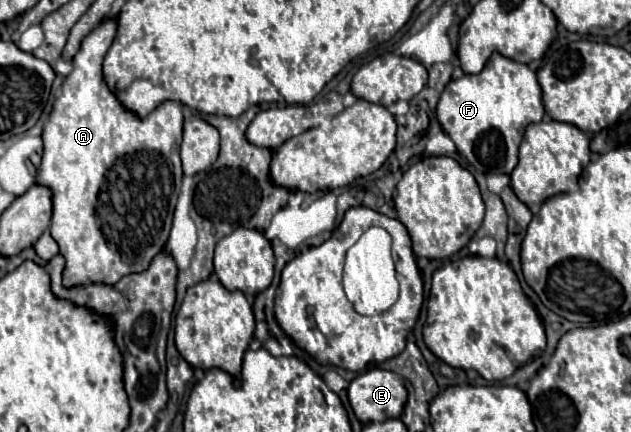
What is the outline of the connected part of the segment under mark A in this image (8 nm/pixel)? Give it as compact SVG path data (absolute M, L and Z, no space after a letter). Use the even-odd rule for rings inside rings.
M107 19L83 39L73 57L73 71L63 81L61 97L53 103L53 113L43 127L45 151L43 169L39 167L37 173L37 185L45 185L53 193L49 233L59 245L59 255L65 257L65 287L91 283L115 285L125 275L143 273L167 243L175 203L181 191L181 103L165 101L145 119L139 119L135 113L121 107L103 81L103 57L115 39L115 31L117 21Z

